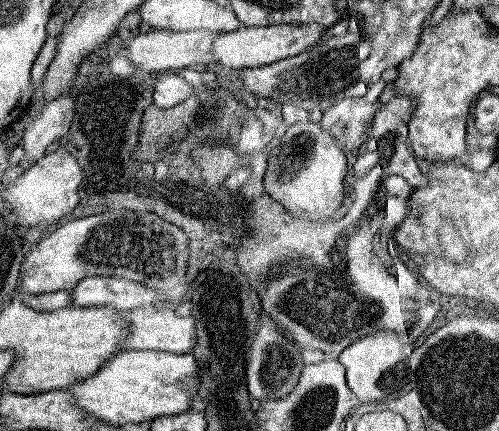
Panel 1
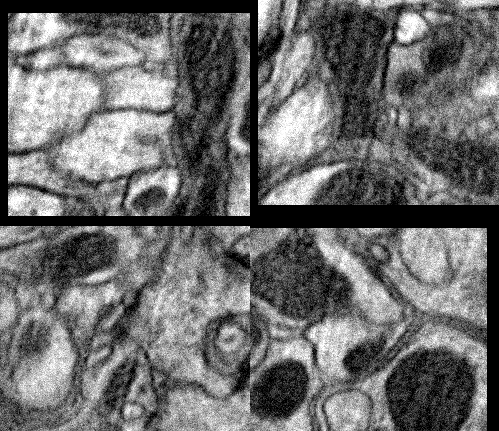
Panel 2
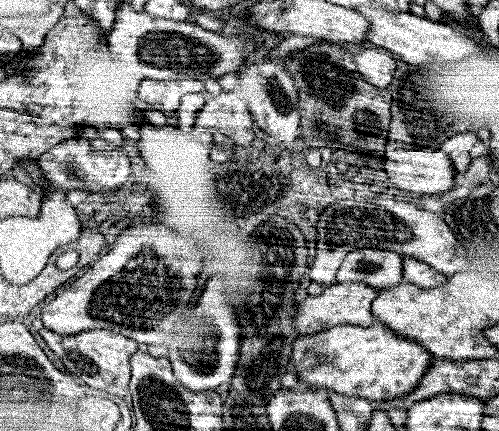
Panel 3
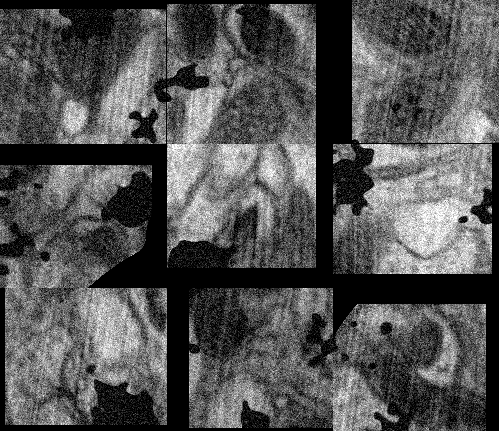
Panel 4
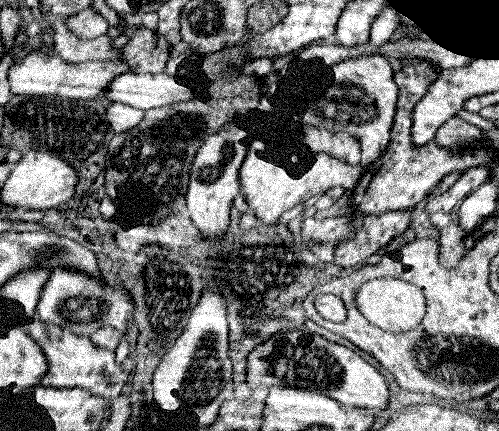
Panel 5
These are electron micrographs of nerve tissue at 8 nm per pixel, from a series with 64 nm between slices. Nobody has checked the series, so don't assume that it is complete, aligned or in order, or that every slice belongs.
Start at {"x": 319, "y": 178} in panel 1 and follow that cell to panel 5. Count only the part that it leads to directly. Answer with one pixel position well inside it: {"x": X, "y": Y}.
{"x": 273, "y": 182}

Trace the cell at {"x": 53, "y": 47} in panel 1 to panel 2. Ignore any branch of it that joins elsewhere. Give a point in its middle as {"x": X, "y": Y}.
{"x": 288, "y": 18}

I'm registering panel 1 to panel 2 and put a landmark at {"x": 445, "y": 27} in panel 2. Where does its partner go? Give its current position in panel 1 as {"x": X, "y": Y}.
{"x": 207, "y": 88}

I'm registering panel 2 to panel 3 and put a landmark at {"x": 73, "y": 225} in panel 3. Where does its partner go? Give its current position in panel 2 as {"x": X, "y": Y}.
{"x": 128, "y": 430}

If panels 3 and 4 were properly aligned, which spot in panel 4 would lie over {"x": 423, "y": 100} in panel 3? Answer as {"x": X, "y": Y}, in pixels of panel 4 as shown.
{"x": 83, "y": 63}

